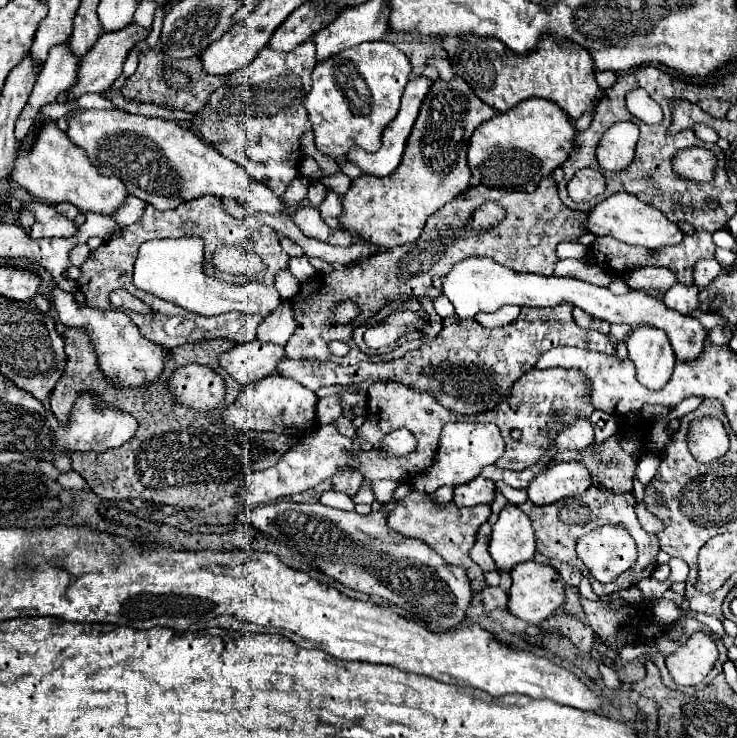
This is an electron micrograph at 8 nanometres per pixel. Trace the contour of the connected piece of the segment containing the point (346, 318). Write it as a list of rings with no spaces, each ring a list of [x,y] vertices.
[[[350,302],[340,304],[334,312],[336,312],[336,320],[342,322],[342,324],[352,324],[352,320],[358,316],[358,308],[354,304],[350,304]]]

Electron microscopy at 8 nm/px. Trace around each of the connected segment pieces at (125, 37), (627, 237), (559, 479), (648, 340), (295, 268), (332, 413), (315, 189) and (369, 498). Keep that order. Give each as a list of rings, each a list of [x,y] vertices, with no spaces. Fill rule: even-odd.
[[[130,22],[126,28],[122,28],[122,32],[102,32],[102,36],[98,38],[98,44],[94,44],[94,48],[90,48],[90,52],[80,62],[78,82],[68,90],[70,100],[74,100],[82,94],[88,94],[88,92],[108,90],[114,84],[114,80],[122,74],[122,64],[124,64],[126,56],[130,54],[130,50],[134,46],[138,46],[142,40],[146,40],[148,34],[150,34],[150,28],[142,28],[136,22]]]
[[[616,192],[596,204],[588,214],[586,214],[586,224],[584,228],[594,234],[594,236],[612,236],[620,242],[632,244],[632,246],[644,246],[644,248],[660,248],[668,244],[678,244],[684,238],[684,232],[670,222],[658,208],[638,200],[636,196],[630,196],[628,192]]]
[[[578,462],[550,464],[530,482],[528,500],[538,506],[552,504],[562,498],[580,496],[586,488],[590,488],[590,484],[592,484],[590,472]]]
[[[638,326],[626,338],[626,346],[628,358],[636,366],[636,376],[646,388],[658,390],[670,380],[676,356],[666,332],[650,326]]]
[[[308,256],[294,258],[294,264],[290,262],[288,270],[290,270],[290,274],[294,274],[294,276],[298,278],[298,282],[300,282],[300,284],[310,282],[310,280],[312,280],[312,276],[316,274],[316,268],[310,264],[310,258],[308,258]]]
[[[332,394],[328,398],[320,398],[316,404],[316,420],[320,426],[332,424],[338,416],[342,414],[340,410],[340,394]]]
[[[312,180],[308,186],[308,202],[318,206],[322,202],[322,198],[326,196],[326,192],[328,192],[328,188],[320,180]]]
[[[364,480],[364,486],[360,488],[360,492],[354,496],[354,502],[356,504],[372,504],[374,502],[374,494],[370,490],[370,482]]]

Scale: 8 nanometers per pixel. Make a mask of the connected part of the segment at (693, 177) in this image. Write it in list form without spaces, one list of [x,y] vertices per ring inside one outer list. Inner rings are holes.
[[[694,146],[694,148],[678,152],[672,160],[672,166],[684,180],[690,180],[696,184],[712,184],[718,158],[714,152]]]

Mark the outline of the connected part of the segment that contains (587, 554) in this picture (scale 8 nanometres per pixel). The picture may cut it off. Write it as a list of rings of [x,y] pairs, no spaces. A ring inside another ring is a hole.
[[[602,526],[578,540],[576,552],[598,582],[612,582],[636,560],[636,546],[622,526]]]

